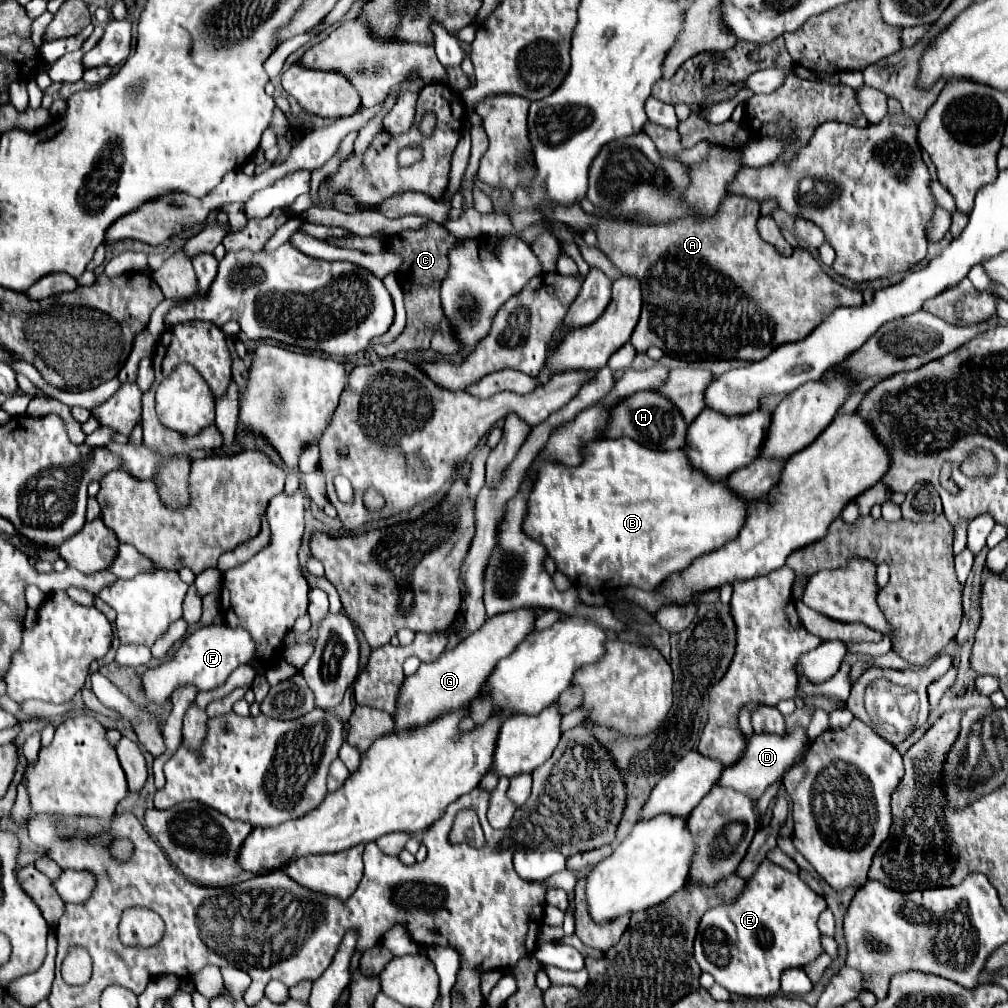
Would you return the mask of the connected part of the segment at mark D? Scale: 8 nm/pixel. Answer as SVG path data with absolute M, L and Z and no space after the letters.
M793 726L789 728L783 736L779 734L753 734L749 740L749 746L745 750L745 758L741 758L741 762L737 762L737 766L725 768L725 774L721 776L721 782L717 782L719 786L729 786L733 790L741 790L743 794L749 794L749 798L759 800L761 794L775 782L779 782L783 778L783 774L787 770L791 770L799 758L807 756L807 750L811 746L811 738L807 734L807 728L803 726Z

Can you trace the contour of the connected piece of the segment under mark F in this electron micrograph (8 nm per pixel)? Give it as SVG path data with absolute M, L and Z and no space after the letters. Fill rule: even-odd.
M203 626L199 630L195 630L189 638L185 638L183 646L175 652L175 656L157 666L151 668L143 674L143 686L145 686L145 694L151 702L155 704L163 704L167 698L171 698L173 690L177 686L185 686L185 684L193 684L199 690L211 690L217 688L225 682L225 678L241 664L247 664L255 658L255 642L251 638L251 634L241 628L241 626Z

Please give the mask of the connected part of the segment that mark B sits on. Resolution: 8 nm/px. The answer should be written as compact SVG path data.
M605 438L599 442L593 442L587 450L585 450L585 462L581 466L575 468L565 468L565 466L555 466L551 462L543 462L539 466L539 476L537 482L533 484L533 490L529 494L527 500L527 516L525 516L525 524L523 530L527 532L529 538L535 538L539 542L543 542L543 546L547 548L549 556L555 558L557 562L557 570L561 570L563 574L569 576L569 580L577 582L577 584L589 584L595 588L619 588L619 586L633 586L633 588L641 588L641 590L653 590L659 582L663 582L665 578L669 578L671 574L677 574L681 570L685 570L695 558L711 554L713 550L719 550L723 544L727 544L729 540L737 538L739 530L743 528L747 516L749 516L749 508L751 508L753 500L747 500L739 494L735 494L729 486L727 480L711 480L707 478L699 468L693 468L687 454L683 450L671 450L671 452L657 452L657 450L649 450L645 446L641 446L639 442L633 442L631 438Z

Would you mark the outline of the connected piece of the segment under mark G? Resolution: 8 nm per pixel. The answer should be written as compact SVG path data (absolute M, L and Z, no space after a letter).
M519 608L513 612L497 614L497 618L487 618L481 630L471 634L453 650L445 650L441 658L429 664L421 664L417 674L405 678L401 686L399 710L395 716L395 730L421 726L445 712L451 712L467 704L473 696L481 692L487 684L489 674L495 670L501 658L507 658L517 644L521 644L535 628L537 608Z

